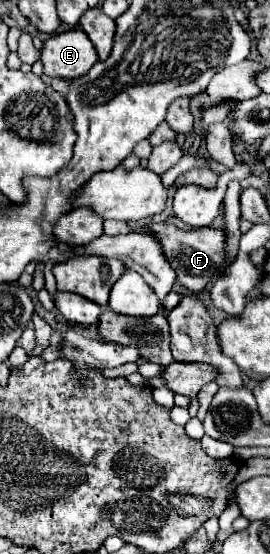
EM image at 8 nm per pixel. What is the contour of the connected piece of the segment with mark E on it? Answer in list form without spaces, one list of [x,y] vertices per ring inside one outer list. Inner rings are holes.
[[[74,28],[50,36],[44,42],[40,60],[44,64],[44,74],[72,80],[86,74],[94,62],[98,62],[98,52],[90,38],[80,28]]]

